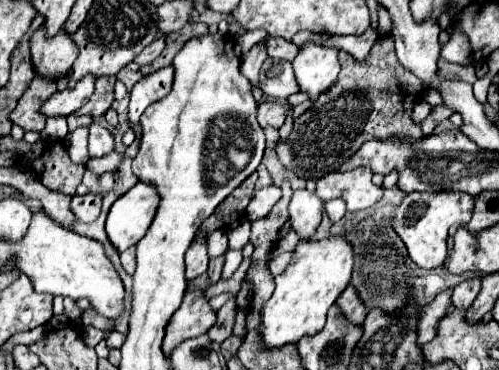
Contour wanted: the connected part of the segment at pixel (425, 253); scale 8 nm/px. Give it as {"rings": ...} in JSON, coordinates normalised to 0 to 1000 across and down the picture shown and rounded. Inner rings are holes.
{"rings":[[[828,519],[808,535],[808,546],[788,568],[788,622],[808,649],[820,697],[852,730],[884,719],[896,697],[896,627],[908,605],[936,605],[948,584],[952,535],[932,519]]]}

